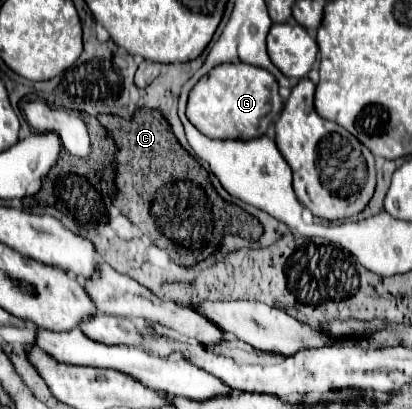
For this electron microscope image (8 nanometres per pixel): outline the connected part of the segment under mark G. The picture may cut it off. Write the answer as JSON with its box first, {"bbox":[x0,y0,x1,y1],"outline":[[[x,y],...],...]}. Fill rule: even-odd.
{"bbox":[187,63,283,139],"outline":[[[223,63],[203,75],[189,93],[187,119],[211,139],[255,139],[264,135],[283,108],[279,85],[265,69],[247,63]]]}

